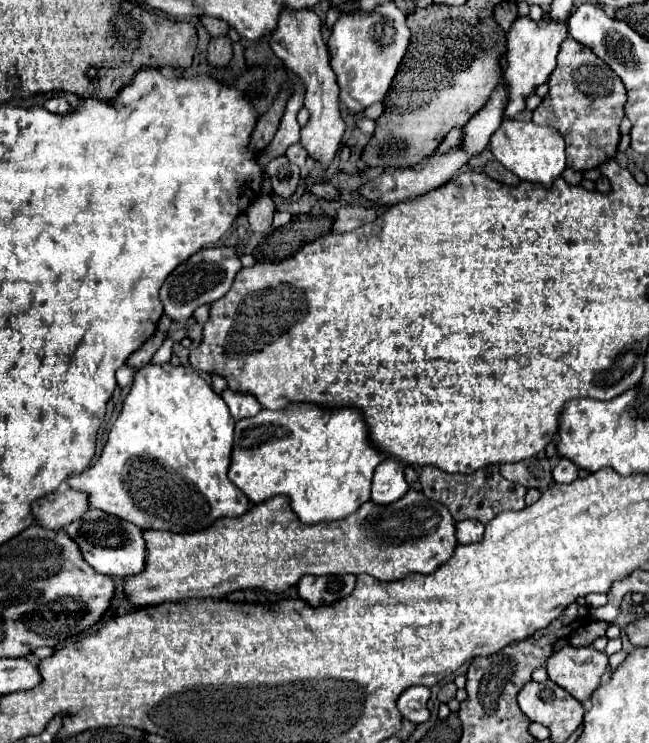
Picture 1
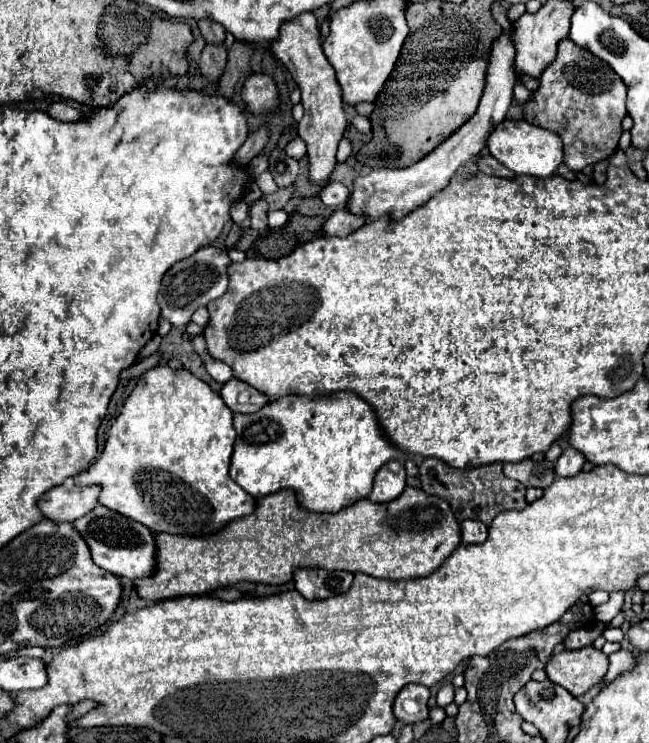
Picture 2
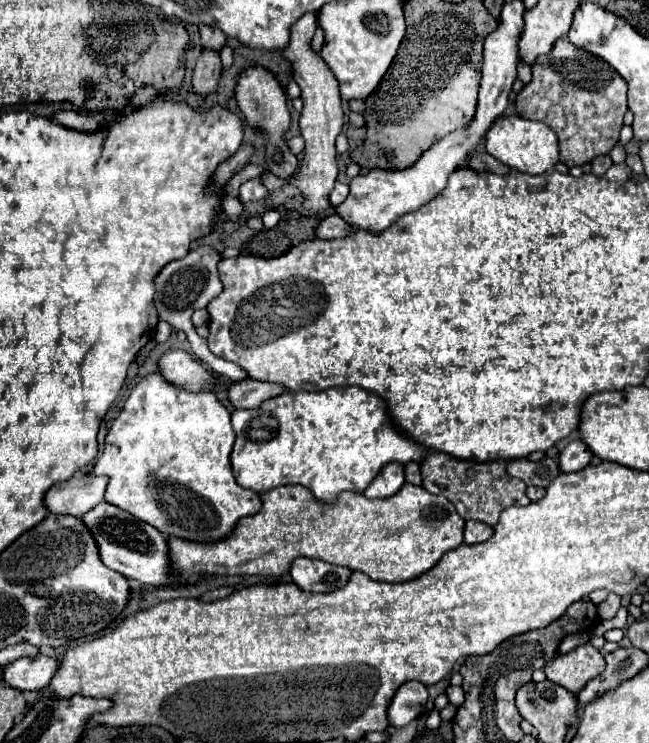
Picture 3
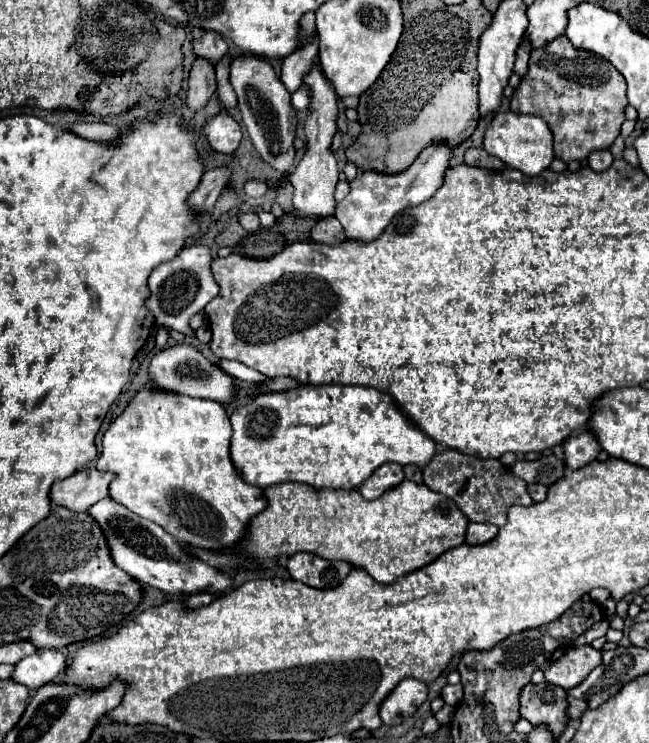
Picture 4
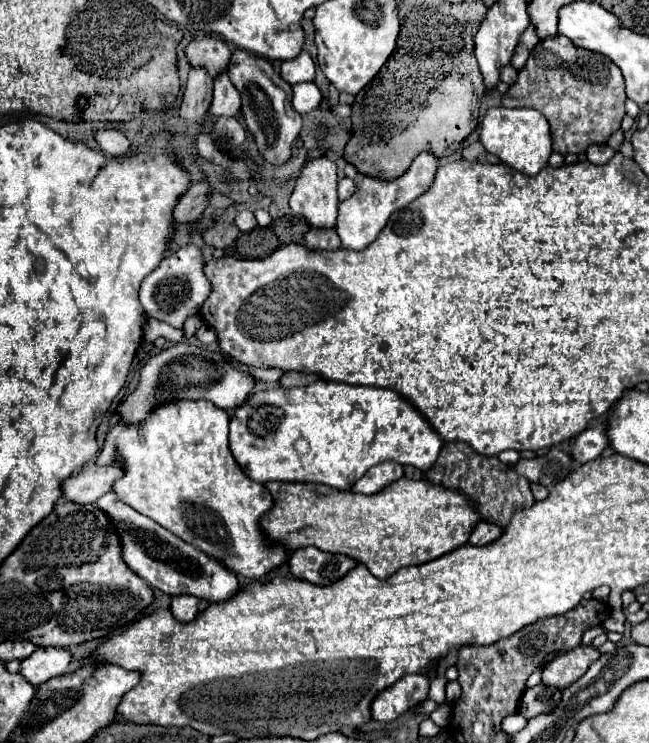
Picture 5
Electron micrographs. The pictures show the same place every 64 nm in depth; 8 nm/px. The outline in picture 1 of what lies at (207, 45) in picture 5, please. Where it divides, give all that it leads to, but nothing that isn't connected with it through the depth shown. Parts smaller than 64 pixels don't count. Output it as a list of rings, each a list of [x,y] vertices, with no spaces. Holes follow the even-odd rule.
[[[202,16],[200,22],[202,22],[202,26],[206,28],[206,32],[208,32],[210,36],[226,36],[226,32],[228,32],[228,24],[222,22],[222,20],[218,20],[218,18]]]

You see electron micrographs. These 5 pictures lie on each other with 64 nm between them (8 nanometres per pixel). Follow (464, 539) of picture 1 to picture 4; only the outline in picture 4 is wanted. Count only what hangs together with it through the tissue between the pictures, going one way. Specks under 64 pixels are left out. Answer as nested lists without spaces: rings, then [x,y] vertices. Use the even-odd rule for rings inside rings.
[[[470,522],[468,534],[466,534],[466,542],[468,542],[468,544],[484,544],[484,542],[492,540],[496,534],[498,534],[498,528],[492,526],[492,524]]]

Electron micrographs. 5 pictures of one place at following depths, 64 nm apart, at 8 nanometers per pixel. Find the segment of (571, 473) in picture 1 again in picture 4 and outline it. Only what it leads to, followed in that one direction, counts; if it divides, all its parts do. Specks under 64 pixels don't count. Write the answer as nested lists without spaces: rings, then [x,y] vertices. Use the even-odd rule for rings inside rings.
[[[584,430],[576,436],[570,436],[564,442],[564,460],[566,460],[566,466],[572,470],[578,470],[588,462],[596,460],[598,454],[600,454],[600,444],[592,434],[592,430]]]

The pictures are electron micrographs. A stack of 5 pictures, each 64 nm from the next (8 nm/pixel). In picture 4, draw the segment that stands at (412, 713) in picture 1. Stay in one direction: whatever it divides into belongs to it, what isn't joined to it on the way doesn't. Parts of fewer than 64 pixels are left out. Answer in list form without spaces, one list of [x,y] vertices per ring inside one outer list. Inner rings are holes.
[[[404,678],[396,688],[384,698],[380,706],[380,720],[388,726],[394,726],[406,718],[410,718],[416,708],[426,702],[428,686],[416,678]]]

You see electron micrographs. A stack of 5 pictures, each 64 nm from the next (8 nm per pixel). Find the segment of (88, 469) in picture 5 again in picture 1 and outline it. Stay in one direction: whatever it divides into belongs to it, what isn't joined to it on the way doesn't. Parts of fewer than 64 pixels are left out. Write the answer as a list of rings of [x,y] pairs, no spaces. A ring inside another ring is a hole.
[[[62,484],[56,492],[50,492],[48,496],[42,496],[32,504],[32,512],[36,520],[44,528],[64,528],[84,516],[84,512],[90,508],[88,496],[84,496],[80,490],[70,488],[68,484]]]

